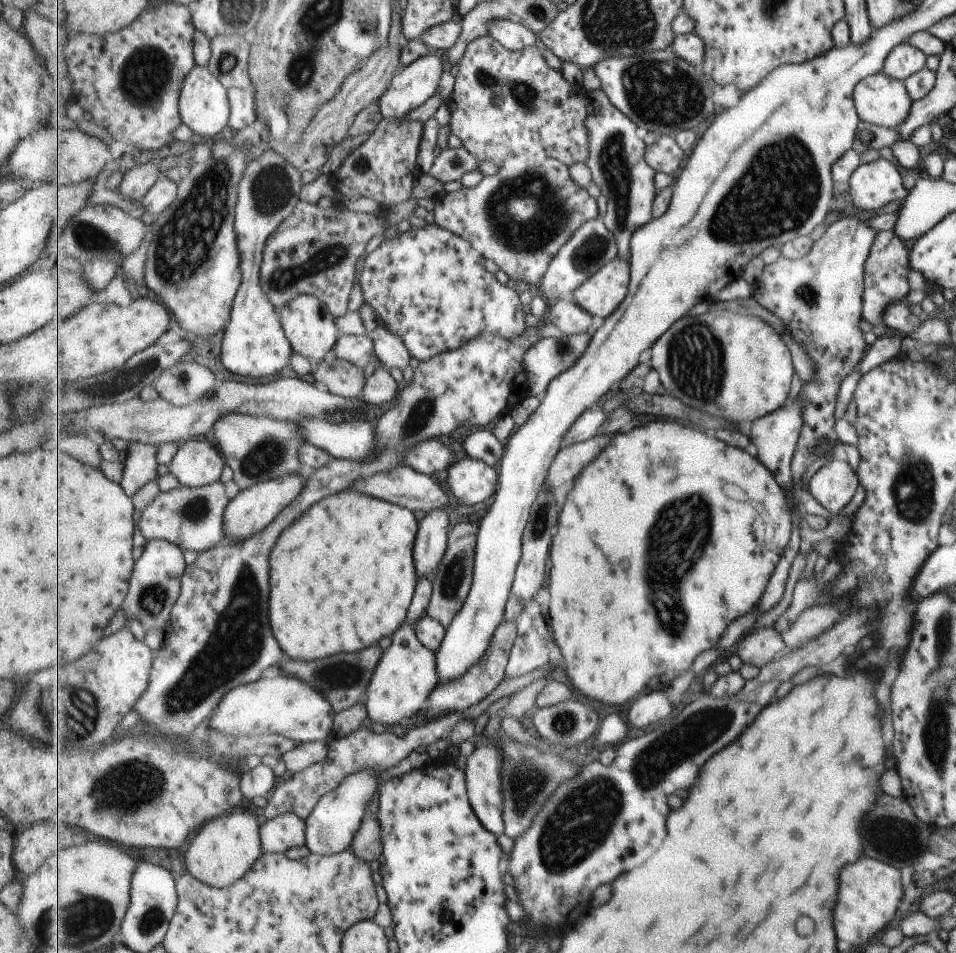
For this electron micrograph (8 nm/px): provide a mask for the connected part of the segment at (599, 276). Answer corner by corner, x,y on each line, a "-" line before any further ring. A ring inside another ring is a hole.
618,256
582,284
571,297
593,316
606,319
626,300
630,280
630,263

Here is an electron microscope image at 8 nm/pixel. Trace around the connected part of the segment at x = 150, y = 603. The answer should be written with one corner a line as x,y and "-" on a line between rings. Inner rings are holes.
144,540
143,552
136,560
134,577
130,578
130,593
122,604
126,618
134,616
147,629
167,629
172,610
180,599
181,578
187,564
183,558
183,548
177,543
159,540

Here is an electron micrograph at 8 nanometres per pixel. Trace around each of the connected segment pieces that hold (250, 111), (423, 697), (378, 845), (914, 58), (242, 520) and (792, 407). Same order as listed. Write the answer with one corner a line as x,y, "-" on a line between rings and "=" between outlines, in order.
230,89
230,121
228,133
234,134
251,125
258,125
254,90
=
408,620
403,622
403,626
393,634
374,676
369,680
364,697
368,716
373,723
389,726
421,715
430,704
430,696
438,686
438,680
437,654
419,640
414,624
=
377,815
365,817
359,832
356,834
352,850
364,861
375,862
380,860
383,852
381,827
=
901,42
887,53
881,72
891,78
904,81
924,67
925,58
925,54
918,48
913,48
907,42
=
287,475
270,480
251,488
241,490
231,499
229,509
226,510
226,536
235,543
242,543
251,537
262,533
306,488
309,481
307,475
=
799,394
792,404
784,406
759,421
755,421
748,430
749,438
758,448
759,460
773,472
777,484
784,491
791,490
794,485
793,462
804,425
803,405
804,401

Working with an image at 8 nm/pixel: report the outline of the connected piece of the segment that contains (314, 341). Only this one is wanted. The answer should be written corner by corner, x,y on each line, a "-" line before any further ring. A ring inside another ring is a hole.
302,294
289,301
279,312
287,338
294,347
294,352
321,362
334,350
341,336
335,317
330,308
320,298
310,294

